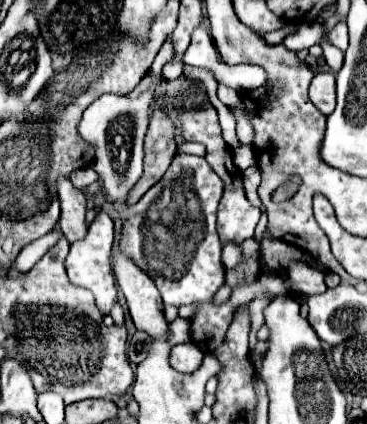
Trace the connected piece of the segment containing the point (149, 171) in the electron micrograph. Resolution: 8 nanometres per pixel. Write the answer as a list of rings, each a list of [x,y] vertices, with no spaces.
[[[157,108],[145,134],[145,170],[135,188],[127,196],[127,204],[135,204],[153,184],[161,180],[175,154],[175,122],[167,112]]]

